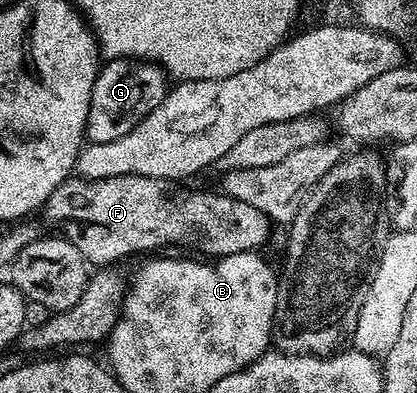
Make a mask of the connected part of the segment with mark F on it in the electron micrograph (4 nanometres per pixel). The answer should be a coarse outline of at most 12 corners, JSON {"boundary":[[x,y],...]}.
{"boundary":[[71,178],[47,222],[90,266],[165,244],[258,252],[272,222],[221,190]]}

